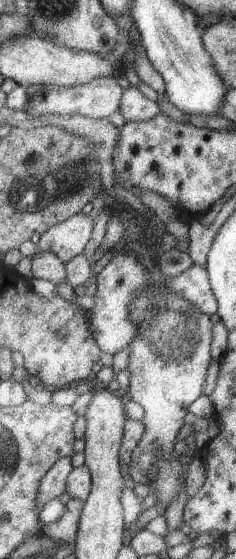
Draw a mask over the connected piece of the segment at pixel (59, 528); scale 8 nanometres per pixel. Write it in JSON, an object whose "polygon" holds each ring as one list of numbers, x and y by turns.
{"polygon":[[69,498,65,513,55,523,42,523,42,534,53,541,75,543,78,538,78,523,81,521,82,509,86,504,81,499]]}

